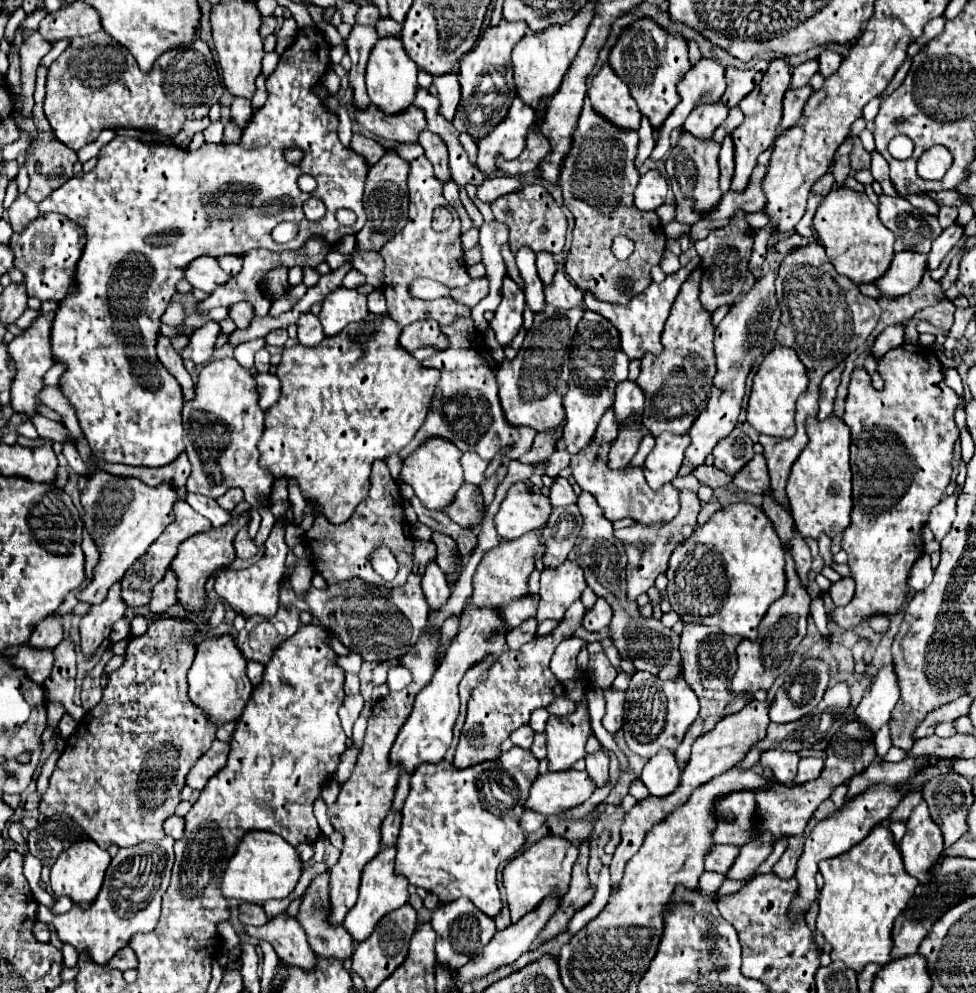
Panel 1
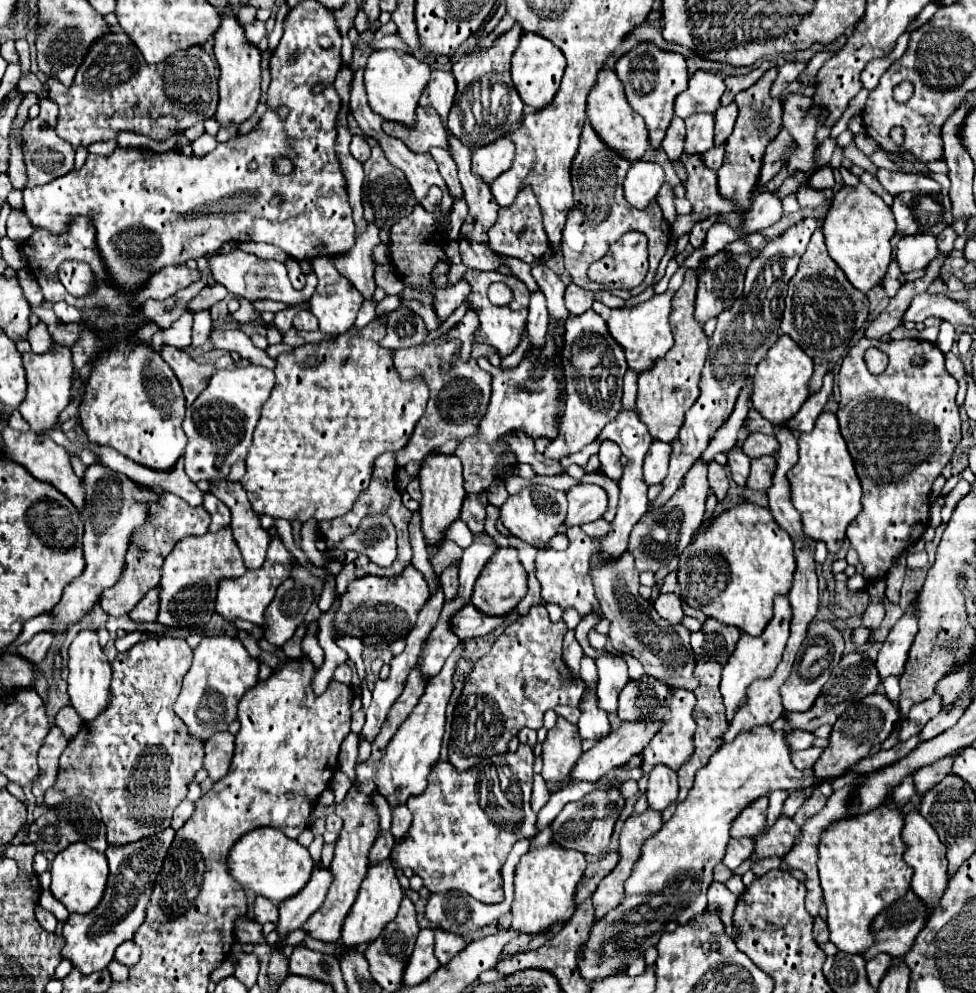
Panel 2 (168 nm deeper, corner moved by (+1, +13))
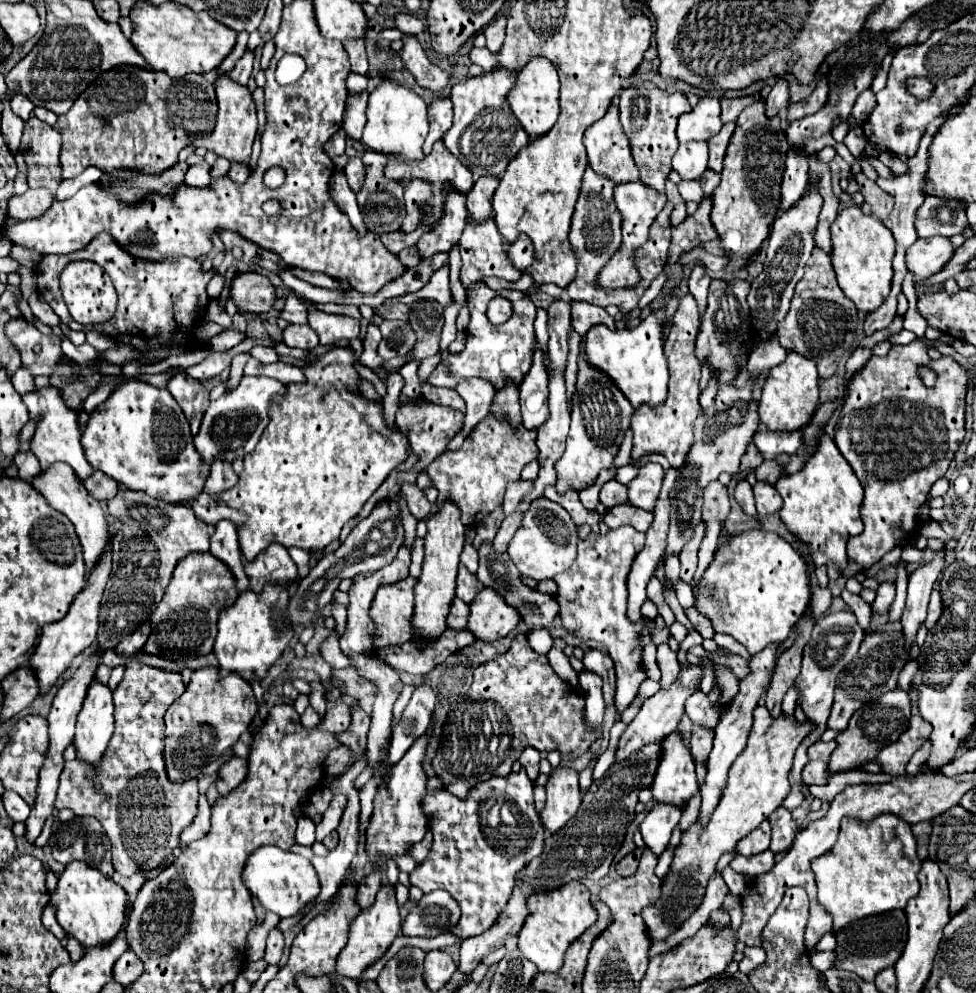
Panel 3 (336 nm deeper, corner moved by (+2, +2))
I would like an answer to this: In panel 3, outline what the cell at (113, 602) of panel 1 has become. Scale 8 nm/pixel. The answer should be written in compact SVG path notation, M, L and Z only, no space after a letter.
M92 679L76 721L74 745L78 759L96 765L114 731L114 701L108 685Z

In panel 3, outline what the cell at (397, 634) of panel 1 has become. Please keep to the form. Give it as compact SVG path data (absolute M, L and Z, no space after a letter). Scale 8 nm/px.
M408 577L400 583L382 585L370 605L370 619L374 621L376 647L404 645L412 639L412 615L414 615L414 585L416 577Z

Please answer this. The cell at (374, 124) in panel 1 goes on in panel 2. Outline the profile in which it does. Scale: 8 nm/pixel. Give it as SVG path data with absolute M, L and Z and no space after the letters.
M417 108L417 128L413 130L407 130L405 126L399 126L395 122L385 122L383 130L385 134L405 142L405 146L417 154L429 152L433 146L449 150L449 132L433 108Z

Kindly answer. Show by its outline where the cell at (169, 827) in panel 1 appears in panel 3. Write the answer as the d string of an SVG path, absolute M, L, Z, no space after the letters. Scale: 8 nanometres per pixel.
M202 795L198 801L198 815L194 821L180 833L180 843L192 843L196 839L202 839L210 831L210 803Z

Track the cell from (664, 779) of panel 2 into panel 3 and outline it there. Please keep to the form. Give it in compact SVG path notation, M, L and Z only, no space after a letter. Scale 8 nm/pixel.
M658 803L646 813L646 819L640 825L644 843L656 853L660 855L664 851L664 847L670 841L672 829L678 825L682 811L672 805L672 803Z

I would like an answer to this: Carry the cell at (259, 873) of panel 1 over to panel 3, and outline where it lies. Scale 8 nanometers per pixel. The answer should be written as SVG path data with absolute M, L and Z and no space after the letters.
M276 845L258 847L246 861L242 871L244 885L260 901L266 911L274 911L280 917L294 917L304 911L310 901L320 893L320 881L312 863L292 851L284 851Z

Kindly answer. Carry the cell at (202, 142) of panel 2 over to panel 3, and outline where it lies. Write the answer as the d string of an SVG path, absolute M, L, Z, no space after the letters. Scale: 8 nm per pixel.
M204 161L192 165L186 173L184 183L192 185L192 187L206 187L210 183L210 165L204 163Z

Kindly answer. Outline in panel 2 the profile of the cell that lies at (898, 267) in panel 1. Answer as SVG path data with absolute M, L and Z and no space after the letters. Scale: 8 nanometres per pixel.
M911 234L903 236L897 244L895 258L901 272L923 270L939 254L937 238L933 234Z

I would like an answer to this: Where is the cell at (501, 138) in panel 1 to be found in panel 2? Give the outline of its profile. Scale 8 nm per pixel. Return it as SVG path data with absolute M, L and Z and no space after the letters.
M503 136L499 140L495 140L493 144L475 150L471 170L479 178L483 178L487 184L491 184L497 176L501 176L505 170L509 170L511 162L513 162L513 152L515 152L513 142L509 140L509 136Z

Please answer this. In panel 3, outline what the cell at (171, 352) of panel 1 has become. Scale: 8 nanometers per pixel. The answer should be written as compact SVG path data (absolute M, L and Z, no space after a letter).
M176 373L170 377L166 389L174 395L174 399L178 401L178 405L182 407L186 419L190 421L190 427L192 427L192 435L196 435L196 429L200 427L200 417L204 415L204 409L208 409L208 389L188 377L186 373Z

